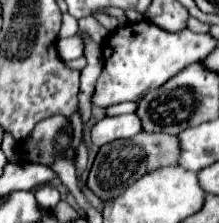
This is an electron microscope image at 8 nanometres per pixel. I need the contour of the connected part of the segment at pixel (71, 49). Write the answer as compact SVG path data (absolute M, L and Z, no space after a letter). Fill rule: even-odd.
M80 34L70 36L70 38L62 38L58 40L58 54L62 56L62 60L76 60L80 56L84 56L84 44Z

